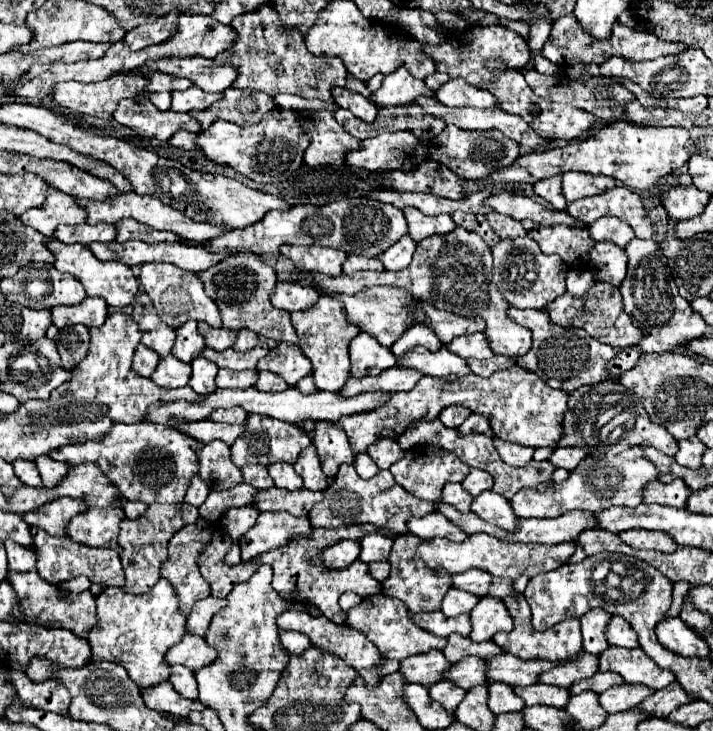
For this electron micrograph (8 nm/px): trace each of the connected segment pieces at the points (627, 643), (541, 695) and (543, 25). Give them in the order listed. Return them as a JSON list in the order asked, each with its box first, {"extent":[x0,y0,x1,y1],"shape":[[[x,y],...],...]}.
[{"extent":[605,616,639,648],"shape":[[[613,616],[609,620],[605,636],[607,636],[609,646],[623,646],[623,648],[637,648],[639,646],[635,630],[621,616]]]},{"extent":[515,684,569,708],"shape":[[[533,684],[533,686],[517,686],[515,694],[521,696],[525,700],[527,706],[553,706],[553,708],[565,708],[565,704],[569,702],[569,692],[565,688],[559,686],[549,686],[549,684]]]},{"extent":[529,20,553,52],"shape":[[[529,20],[531,24],[531,38],[529,38],[529,48],[533,52],[541,52],[545,40],[549,38],[549,32],[551,32],[551,24],[553,22],[547,22],[547,20]]]}]

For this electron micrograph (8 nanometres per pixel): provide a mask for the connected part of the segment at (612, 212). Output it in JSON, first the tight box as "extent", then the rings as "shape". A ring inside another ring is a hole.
{"extent":[567,186,653,238],"shape":[[[615,186],[603,194],[571,202],[567,206],[567,212],[587,226],[601,216],[617,216],[629,222],[639,238],[651,238],[653,234],[653,226],[647,220],[641,196],[623,186]]]}

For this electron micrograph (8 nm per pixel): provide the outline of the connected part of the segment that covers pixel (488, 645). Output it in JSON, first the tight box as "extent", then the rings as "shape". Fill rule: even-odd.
{"extent":[443,634,503,662],"shape":[[[451,634],[449,638],[449,644],[443,648],[443,654],[449,662],[461,662],[465,656],[481,656],[481,658],[487,658],[487,656],[497,656],[497,654],[503,654],[501,648],[497,648],[495,642],[473,642],[469,640],[467,636],[461,636],[461,634]]]}

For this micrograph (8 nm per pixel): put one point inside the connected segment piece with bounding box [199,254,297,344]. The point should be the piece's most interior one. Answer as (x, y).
(242, 285)

